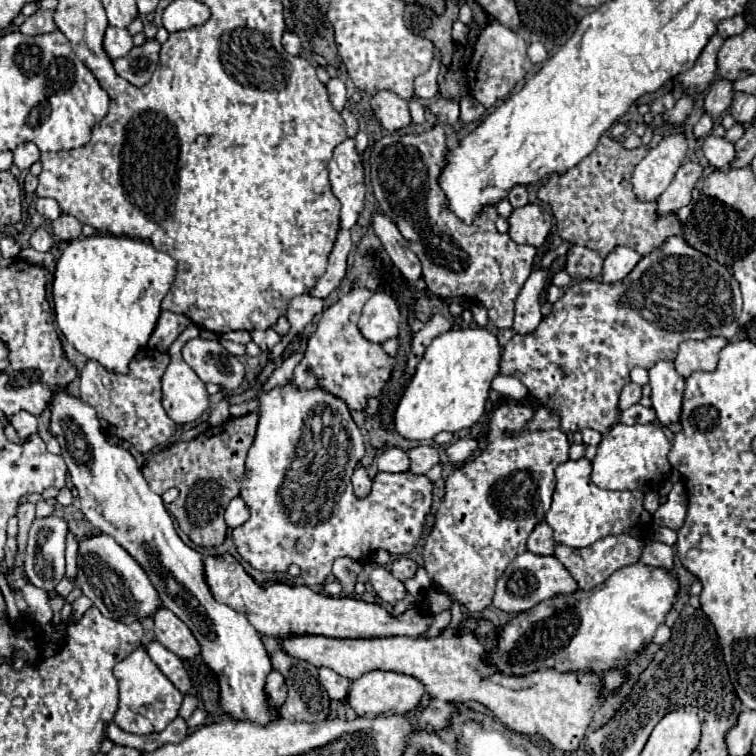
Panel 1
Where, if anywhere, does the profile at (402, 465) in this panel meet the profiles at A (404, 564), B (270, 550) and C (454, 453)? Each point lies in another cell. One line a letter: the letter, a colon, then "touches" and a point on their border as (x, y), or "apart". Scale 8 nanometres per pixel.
A: apart
B: touches (393, 473)
C: apart

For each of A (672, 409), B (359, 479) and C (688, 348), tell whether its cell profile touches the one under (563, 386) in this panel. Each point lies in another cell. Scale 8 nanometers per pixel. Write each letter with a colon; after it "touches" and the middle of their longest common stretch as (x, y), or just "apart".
A: touches (660, 359)
B: apart
C: touches (699, 339)

